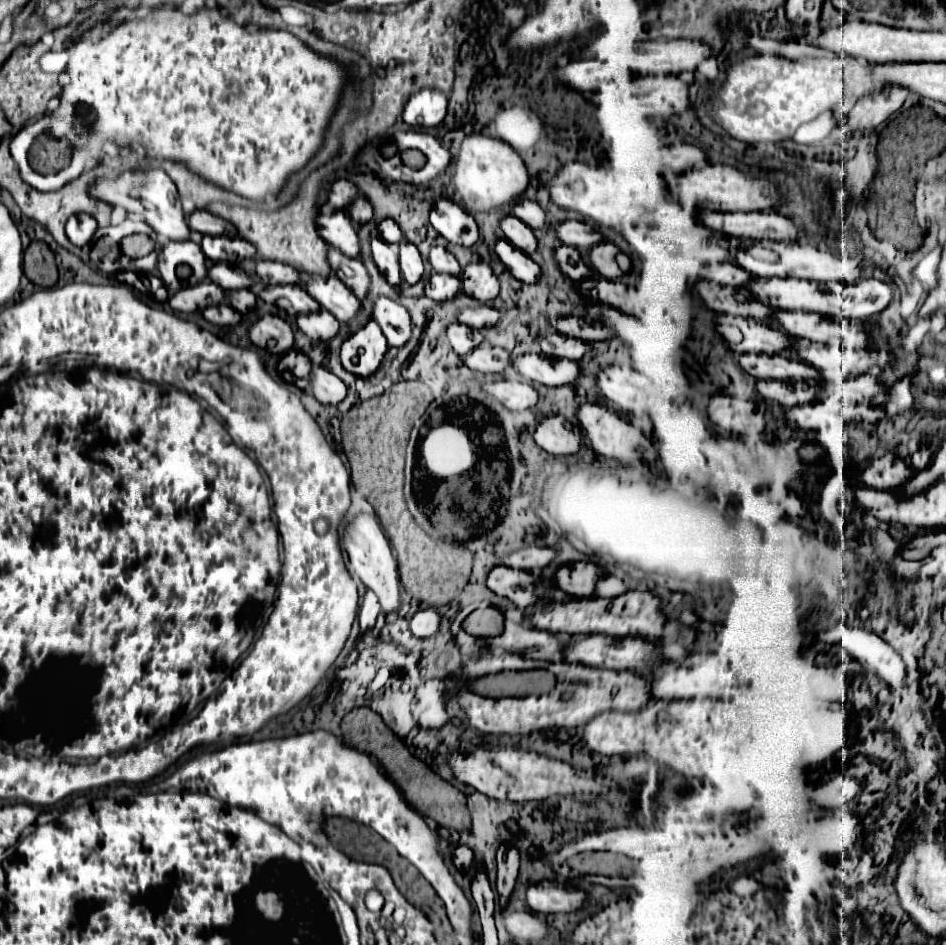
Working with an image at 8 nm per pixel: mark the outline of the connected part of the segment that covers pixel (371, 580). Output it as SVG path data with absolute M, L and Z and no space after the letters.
M358 515L344 533L344 549L348 551L350 563L354 565L356 575L362 579L362 583L372 589L382 605L384 613L392 613L400 609L400 575L398 575L398 563L394 553L390 551L390 543L378 523L376 517Z

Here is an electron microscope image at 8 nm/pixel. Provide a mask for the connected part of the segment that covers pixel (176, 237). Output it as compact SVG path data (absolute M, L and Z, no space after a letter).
M152 169L148 173L124 173L118 179L98 179L90 193L110 205L122 205L130 213L142 213L148 225L162 237L170 241L188 241L190 239L190 227L186 223L186 215L182 211L182 203L178 197L178 189L174 181L162 171Z

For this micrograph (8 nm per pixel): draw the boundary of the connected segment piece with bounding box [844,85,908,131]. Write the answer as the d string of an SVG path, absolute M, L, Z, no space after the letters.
M886 85L886 89L880 89L872 95L866 95L858 99L850 115L846 117L846 125L850 131L856 129L876 129L882 125L894 111L898 111L908 95L908 89L902 89L902 85Z

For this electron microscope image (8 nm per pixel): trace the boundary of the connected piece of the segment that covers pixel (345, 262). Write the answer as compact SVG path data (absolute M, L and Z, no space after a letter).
M330 247L328 249L328 261L334 269L334 273L352 289L352 293L362 301L368 295L370 289L370 275L360 259L344 257L340 249Z

